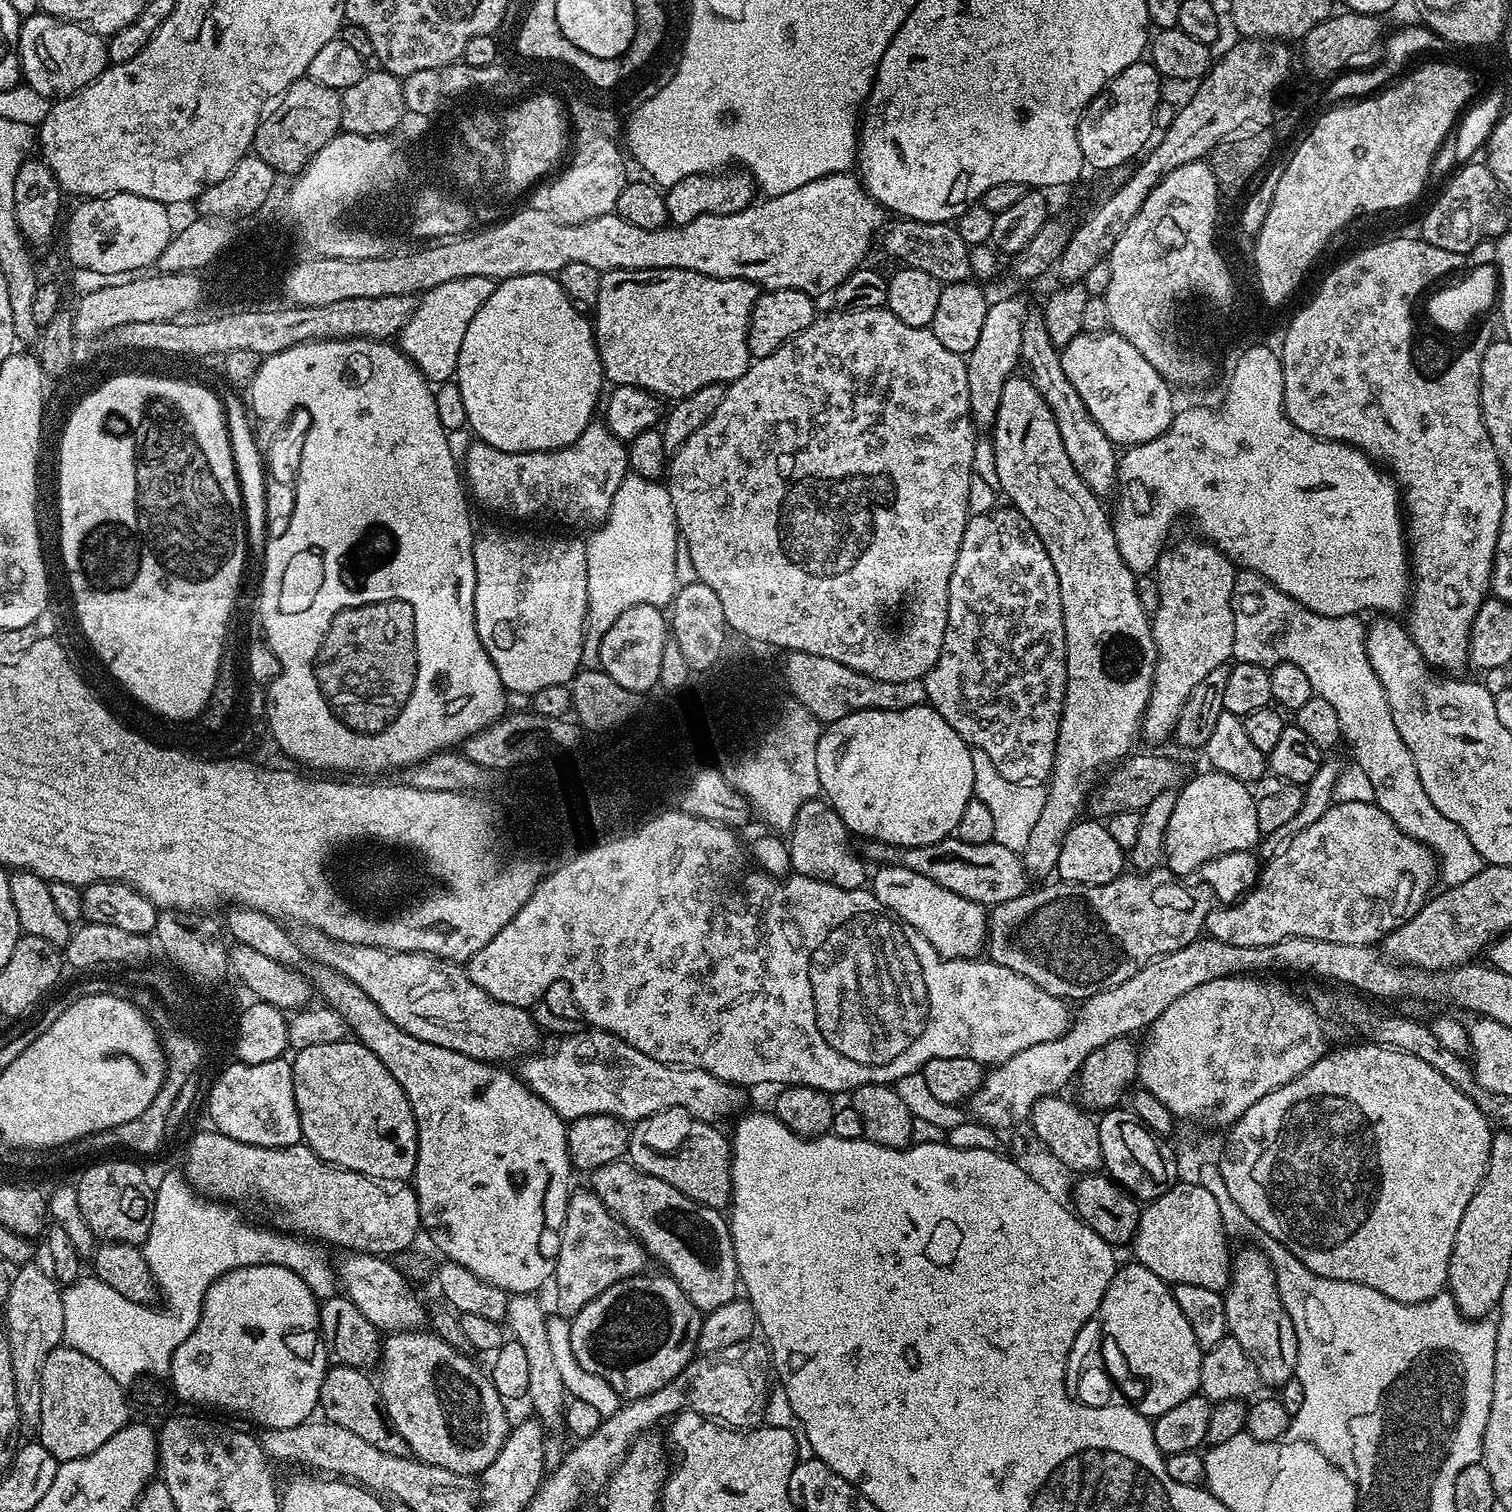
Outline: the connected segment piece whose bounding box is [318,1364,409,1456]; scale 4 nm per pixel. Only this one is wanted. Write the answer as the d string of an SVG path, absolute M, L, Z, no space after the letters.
M333 1364L329 1367L320 1387L318 1408L323 1419L329 1420L331 1424L342 1426L353 1434L358 1434L358 1438L370 1442L370 1446L378 1446L378 1450L386 1454L409 1455L407 1442L396 1433L381 1405L377 1381L373 1377L371 1380L367 1374L369 1374L367 1371L352 1368L350 1365Z

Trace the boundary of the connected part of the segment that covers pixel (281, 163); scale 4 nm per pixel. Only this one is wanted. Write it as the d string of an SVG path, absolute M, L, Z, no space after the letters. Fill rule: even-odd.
M305 78L294 81L279 97L275 107L261 119L256 137L252 140L255 155L260 156L262 162L269 164L277 174L303 172L314 154L318 154L318 150L322 150L322 146L326 146L326 142L333 140L341 131L340 97L337 89L322 86L313 80Z

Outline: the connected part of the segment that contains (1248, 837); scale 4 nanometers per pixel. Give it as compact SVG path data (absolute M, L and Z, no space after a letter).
M1213 770L1190 780L1179 789L1177 805L1165 834L1164 860L1167 871L1176 878L1199 873L1204 863L1220 855L1255 849L1262 840L1258 814L1254 814L1252 789L1247 783Z

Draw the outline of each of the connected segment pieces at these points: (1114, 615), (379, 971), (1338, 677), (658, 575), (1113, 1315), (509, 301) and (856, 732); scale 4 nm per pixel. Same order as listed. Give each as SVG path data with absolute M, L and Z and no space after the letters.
M1013 374L1005 386L1002 387L1002 400L998 405L996 422L990 429L990 439L992 449L994 450L994 462L996 463L995 483L1000 483L1000 488L1009 496L1011 507L1021 512L1026 518L1026 522L1030 522L1030 526L1034 526L1034 530L1038 534L1038 538L1042 538L1042 542L1046 546L1046 550L1050 554L1050 562L1054 562L1054 574L1058 574L1058 586L1062 594L1062 614L1064 615L1064 629L1066 630L1066 674L1068 681L1066 682L1066 694L1064 695L1064 709L1060 715L1060 729L1058 730L1058 738L1056 739L1056 757L1052 763L1052 774L1046 785L1046 802L1042 806L1042 814L1038 814L1038 822L1034 825L1034 830L1030 830L1030 842L1026 842L1022 853L1024 868L1029 877L1048 876L1051 877L1056 870L1058 862L1058 854L1062 854L1062 842L1066 838L1066 834L1081 819L1080 811L1084 808L1084 803L1089 803L1090 792L1088 796L1088 787L1095 782L1100 776L1103 768L1111 769L1113 766L1121 763L1133 751L1132 748L1142 736L1142 721L1144 711L1148 705L1148 699L1152 693L1152 679L1154 678L1154 666L1156 665L1156 643L1152 637L1152 621L1149 613L1142 610L1142 602L1138 602L1138 590L1136 589L1137 573L1131 572L1126 566L1126 562L1122 558L1122 554L1118 550L1118 542L1114 538L1114 530L1112 529L1112 520L1110 512L1100 505L1101 497L1092 492L1090 486L1086 484L1078 476L1078 472L1074 470L1074 465L1070 462L1069 455L1062 444L1062 435L1058 432L1058 426L1055 424L1054 414L1051 413L1050 406L1042 398L1042 394L1038 392L1030 379L1020 374Z
M304 926L295 933L296 944L300 948L300 952L312 962L325 964L334 970L338 970L347 980L354 982L354 986L358 986L358 990L362 990L362 994L366 994L378 1006L378 1010L382 1010L382 1014L386 1014L386 1018L390 1018L390 1022L394 1022L402 1030L406 1030L406 1034L410 1034L414 1038L418 1038L422 1042L430 1042L434 1046L442 1046L446 1050L454 1050L463 1056L469 1056L475 1060L485 1062L504 1062L500 1060L519 1061L521 1058L531 1056L541 1047L540 1036L541 1029L537 1028L536 1023L532 1021L532 1014L529 1009L519 1008L513 1004L503 1004L494 998L490 998L490 994L486 994L480 986L474 986L474 982L468 976L467 967L461 966L455 960L440 960L437 956L427 956L425 952L388 952L385 948L373 948L370 944L357 944L349 942L344 938L333 938L326 932L321 932L318 928Z
M1247 570L1237 571L1232 595L1234 610L1234 650L1233 657L1242 664L1262 664L1273 666L1280 663L1293 663L1306 674L1310 689L1315 695L1326 698L1334 710L1338 710L1338 722L1343 743L1352 747L1355 767L1361 768L1370 778L1374 786L1375 804L1390 816L1405 834L1424 844L1432 851L1438 861L1438 876L1445 885L1461 884L1474 878L1486 862L1474 850L1474 842L1466 838L1466 834L1434 802L1430 802L1430 794L1426 794L1426 786L1422 786L1422 778L1418 778L1418 766L1414 766L1414 758L1402 742L1402 734L1398 734L1398 726L1394 726L1390 706L1386 702L1386 694L1382 690L1382 682L1378 682L1378 674L1374 674L1374 666L1370 666L1370 658L1366 654L1364 634L1366 624L1359 615L1355 616L1323 616L1304 608L1294 598L1290 598L1278 586L1271 584L1264 576Z
M627 475L614 494L610 514L595 529L592 537L587 537L586 550L586 594L589 607L584 623L584 637L588 644L602 640L606 630L624 613L625 606L634 604L671 605L677 590L676 580L668 580L668 570L675 570L675 542L678 537L676 515L672 499L663 483L647 480L641 476Z
M1129 1262L1125 1268L1124 1265L1117 1267L1114 1278L1100 1303L1098 1319L1103 1328L1103 1335L1109 1341L1112 1339L1116 1343L1117 1351L1126 1364L1138 1360L1136 1354L1128 1354L1128 1352L1134 1352L1134 1350L1130 1350L1128 1340L1138 1340L1138 1342L1142 1340L1142 1352L1144 1352L1144 1358L1146 1358L1146 1370L1150 1370L1150 1366L1154 1370L1154 1364L1158 1360L1160 1360L1160 1370L1166 1370L1164 1376L1160 1376L1160 1388L1162 1388L1162 1384L1166 1386L1166 1390L1164 1390L1166 1392L1166 1400L1158 1398L1158 1392L1162 1392L1162 1390L1156 1390L1156 1394L1152 1392L1152 1404L1144 1406L1139 1402L1137 1403L1137 1411L1140 1411L1143 1416L1155 1418L1166 1414L1166 1410L1179 1406L1181 1402L1186 1402L1186 1398L1190 1398L1200 1392L1200 1357L1202 1355L1200 1343L1194 1338L1194 1330L1190 1326L1190 1322L1186 1322L1186 1314L1182 1314L1182 1310L1178 1310L1178 1302L1174 1302L1171 1287L1165 1284L1162 1278L1158 1278L1158 1274L1146 1270L1146 1266L1135 1262Z
M526 274L499 281L494 294L490 294L490 298L482 302L478 314L474 314L474 322L466 326L466 338L462 338L462 350L458 354L454 383L462 390L462 403L466 406L466 418L468 419L467 427L471 429L479 443L489 444L503 452L553 452L555 448L564 448L567 444L573 444L586 430L586 426L593 423L595 416L592 415L595 412L597 415L602 393L605 391L604 384L606 385L604 367L596 349L593 321L585 313L574 310L570 298L566 298L560 281L555 275Z
M927 703L912 706L906 710L862 710L850 714L841 720L833 720L820 733L818 742L818 778L820 779L821 793L826 797L832 809L842 818L848 827L849 833L860 836L869 836L872 842L895 845L901 850L914 847L929 847L951 837L958 826L958 818L962 818L962 810L966 810L966 802L974 799L974 764L972 762L972 748L957 732L937 714L935 708Z

